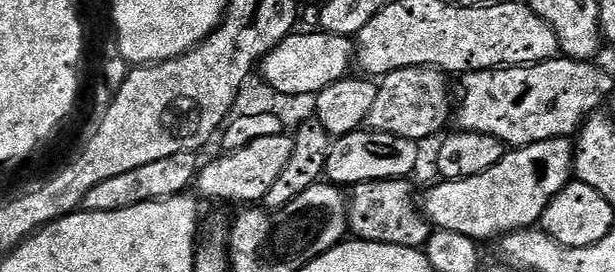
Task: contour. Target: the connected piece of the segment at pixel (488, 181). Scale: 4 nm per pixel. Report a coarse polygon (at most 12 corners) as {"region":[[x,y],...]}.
{"region":[[564,136],[437,182],[434,229],[478,242],[534,227],[571,183]]}

